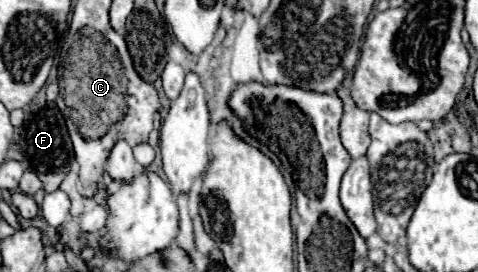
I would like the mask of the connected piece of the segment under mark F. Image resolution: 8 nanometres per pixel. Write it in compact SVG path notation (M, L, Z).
M34 101L32 105L28 105L24 109L26 113L26 119L24 119L24 125L20 129L20 149L22 149L22 155L28 165L30 171L34 171L40 181L44 183L44 189L46 193L52 193L60 187L62 179L66 177L66 173L70 171L70 157L72 157L72 141L68 137L68 129L66 129L66 123L64 123L64 117L62 113L58 111L56 103L38 103Z

